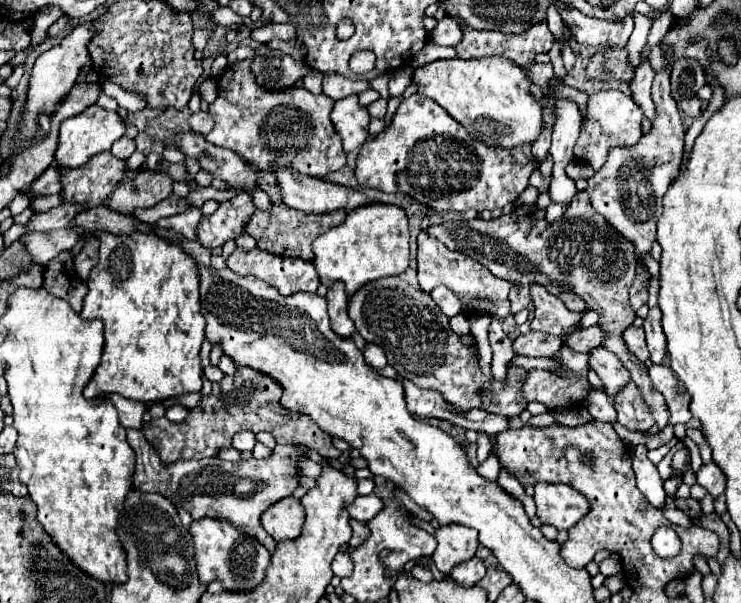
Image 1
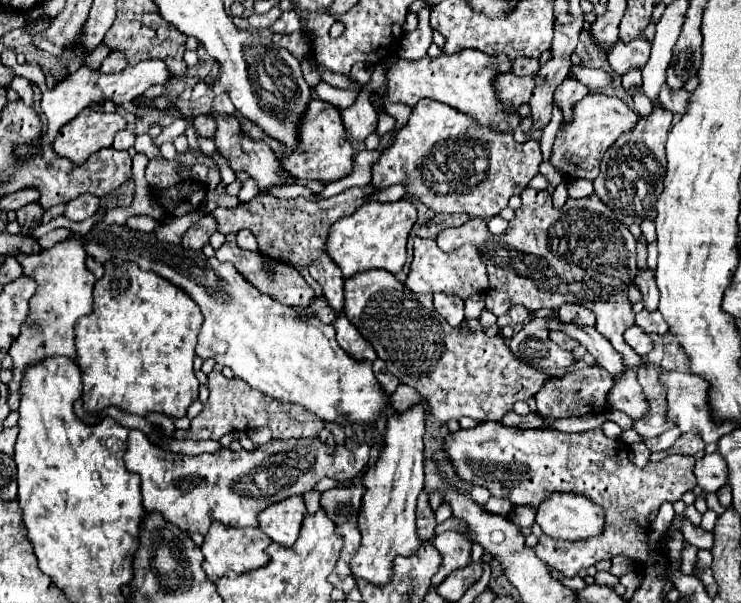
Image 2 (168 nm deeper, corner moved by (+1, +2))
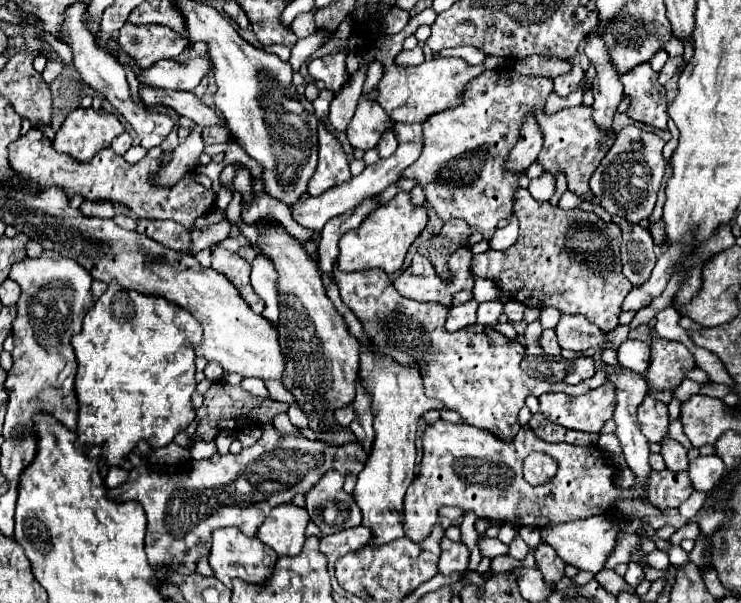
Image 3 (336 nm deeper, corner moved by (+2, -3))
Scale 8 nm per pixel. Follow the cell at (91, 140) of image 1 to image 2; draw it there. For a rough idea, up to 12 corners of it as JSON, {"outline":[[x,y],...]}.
{"outline":[[86,107],[56,135],[60,157],[82,165],[126,129],[120,113]]}

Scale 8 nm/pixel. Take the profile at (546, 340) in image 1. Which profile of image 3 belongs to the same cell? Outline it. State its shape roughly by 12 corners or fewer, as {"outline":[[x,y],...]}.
{"outline":[[539,320],[525,328],[521,368],[537,380],[577,384],[595,374],[589,356],[567,360],[537,346]]}

